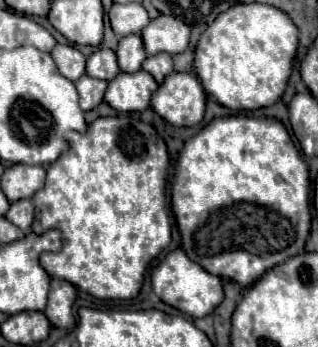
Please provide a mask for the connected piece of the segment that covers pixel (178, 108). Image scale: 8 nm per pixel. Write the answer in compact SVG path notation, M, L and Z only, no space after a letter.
M171 73L153 93L151 107L175 127L193 127L205 113L205 89L191 73Z

